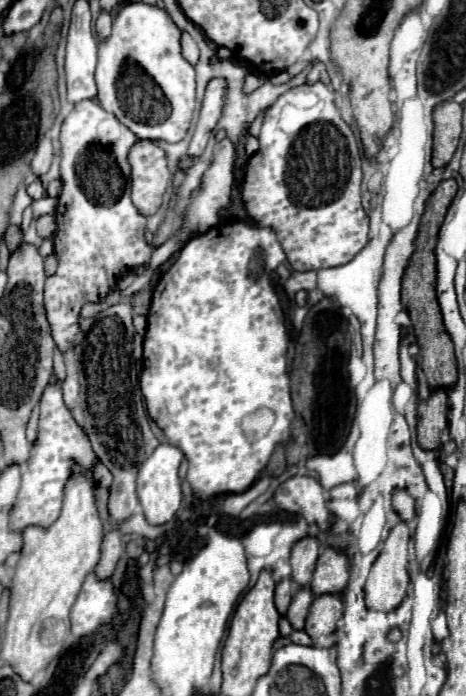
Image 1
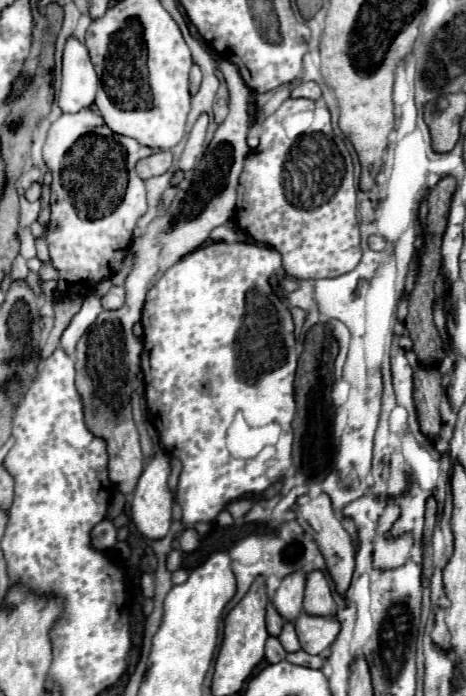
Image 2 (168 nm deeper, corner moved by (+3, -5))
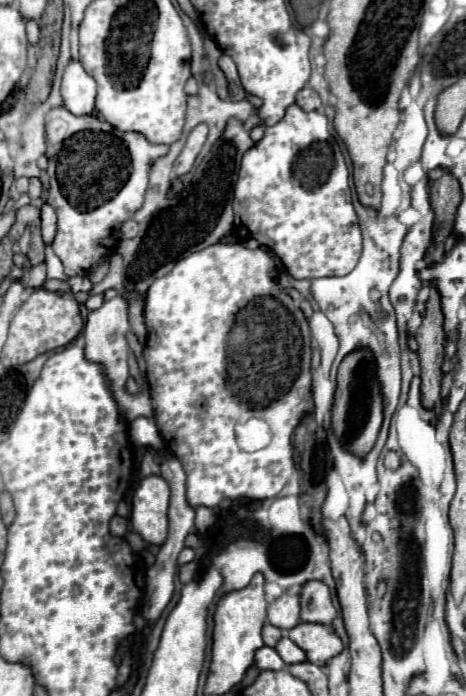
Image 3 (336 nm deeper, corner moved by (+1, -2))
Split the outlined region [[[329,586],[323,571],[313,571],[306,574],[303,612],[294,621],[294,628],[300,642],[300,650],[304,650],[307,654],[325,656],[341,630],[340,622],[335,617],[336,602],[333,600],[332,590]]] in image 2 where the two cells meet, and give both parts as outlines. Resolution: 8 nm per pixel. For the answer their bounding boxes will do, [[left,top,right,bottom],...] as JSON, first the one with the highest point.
[[302,571,337,615],[294,612,341,654]]

